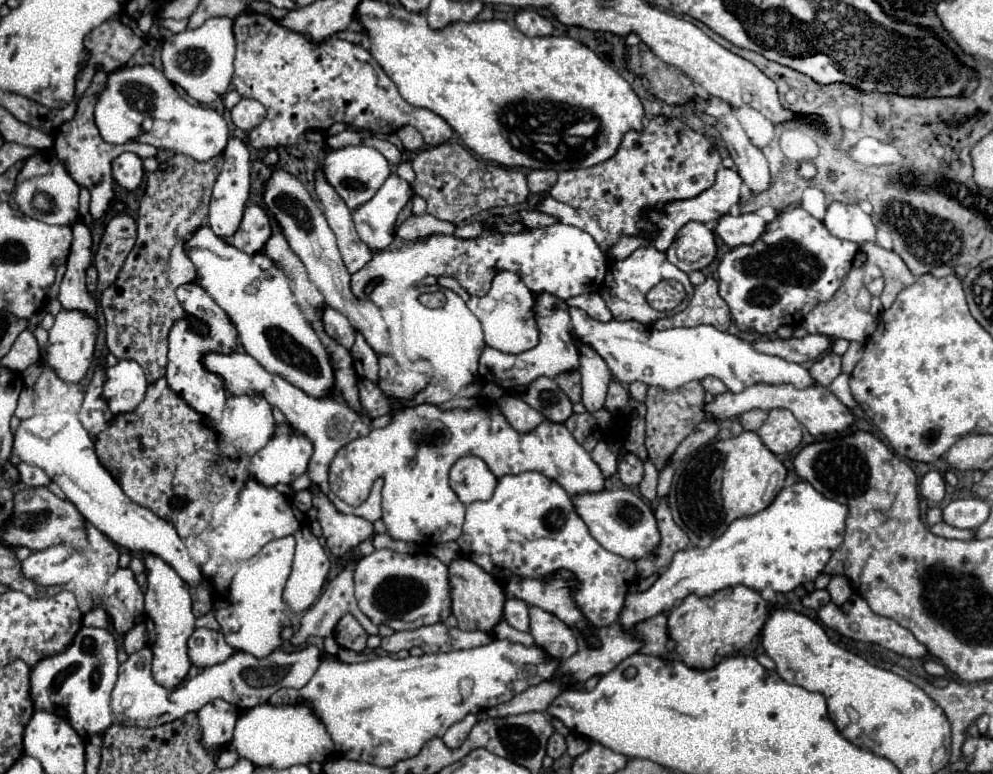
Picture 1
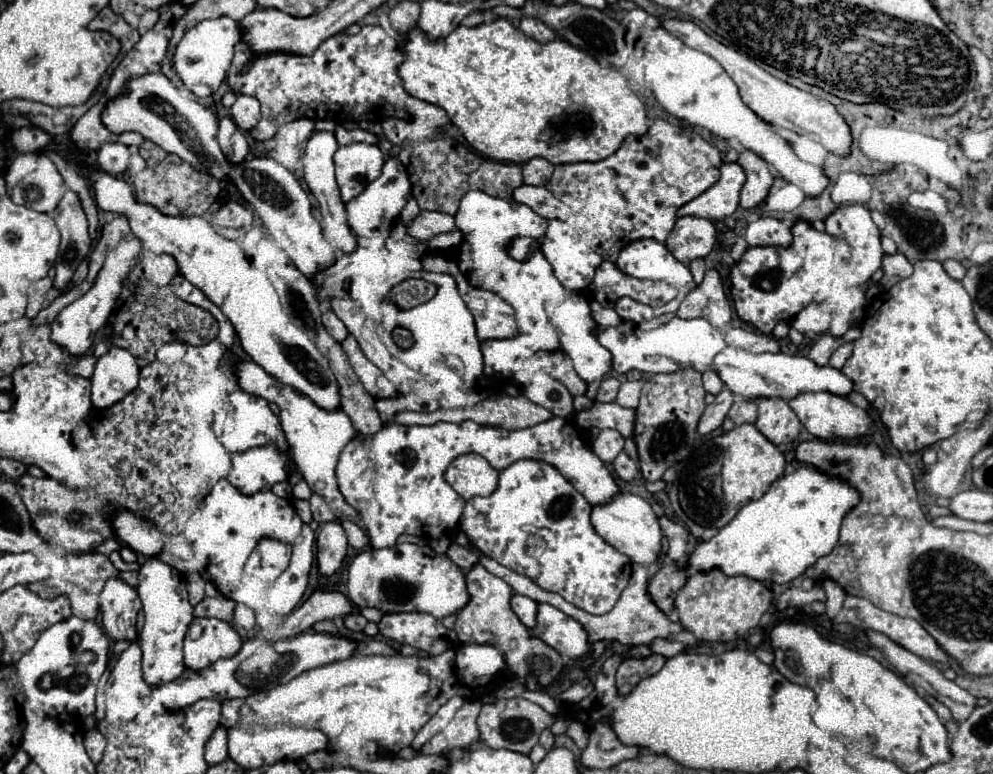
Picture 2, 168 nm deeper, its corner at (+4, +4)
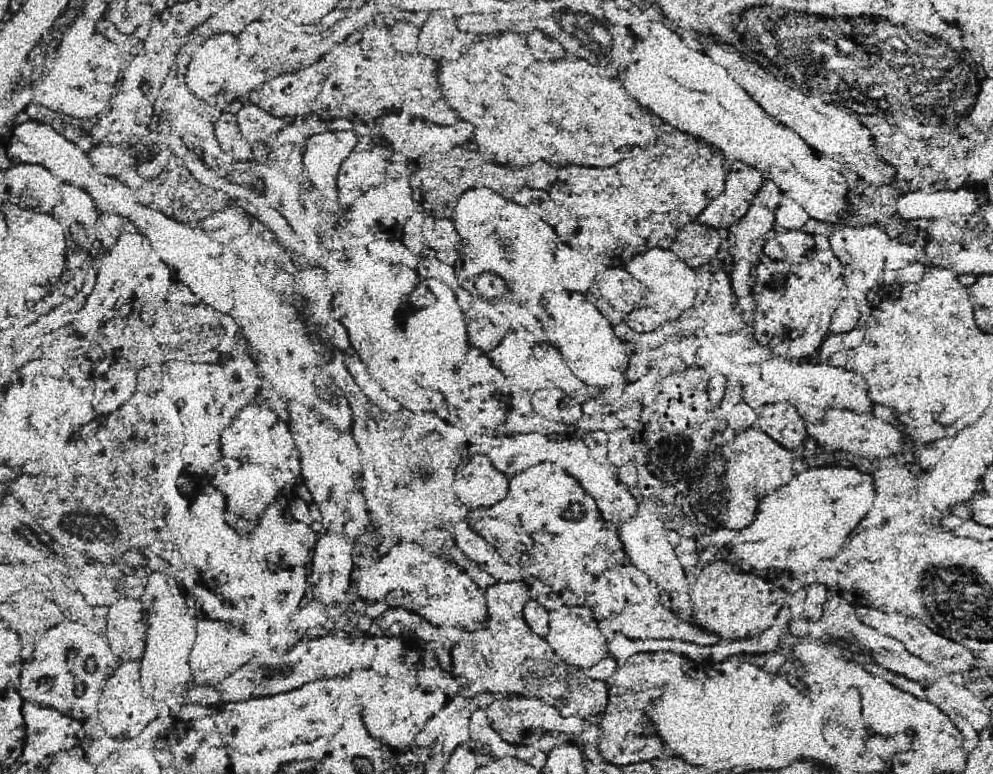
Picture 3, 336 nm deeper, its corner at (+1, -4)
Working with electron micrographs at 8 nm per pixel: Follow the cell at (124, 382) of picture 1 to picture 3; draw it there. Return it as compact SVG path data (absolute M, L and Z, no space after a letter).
M102 360L94 363L92 369L95 385L94 410L98 414L114 412L124 400L128 400L136 390L136 370L124 360L114 362Z

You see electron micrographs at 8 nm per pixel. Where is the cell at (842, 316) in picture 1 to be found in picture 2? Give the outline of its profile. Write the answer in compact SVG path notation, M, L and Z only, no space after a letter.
M811 304L805 310L801 310L801 314L797 314L797 318L791 320L791 326L795 330L799 330L801 334L807 334L807 332L823 334L829 330L829 318L823 316L823 310L819 308L819 304Z

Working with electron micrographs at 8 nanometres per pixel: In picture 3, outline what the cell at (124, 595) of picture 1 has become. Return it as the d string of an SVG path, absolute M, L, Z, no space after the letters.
M120 598L110 606L108 642L121 661L140 662L146 648L146 632L142 626L142 602Z

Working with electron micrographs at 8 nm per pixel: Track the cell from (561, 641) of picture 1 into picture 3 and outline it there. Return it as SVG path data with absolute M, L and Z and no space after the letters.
M560 606L548 612L548 636L544 638L548 648L560 656L568 666L576 670L588 670L594 666L604 654L604 638L600 630L592 626L588 610L584 606Z

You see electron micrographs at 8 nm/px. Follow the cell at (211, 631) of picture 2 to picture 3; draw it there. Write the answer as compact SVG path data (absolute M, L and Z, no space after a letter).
M200 620L197 627L197 636L192 654L190 654L190 670L192 670L192 682L196 686L204 684L218 684L226 676L234 674L238 668L248 664L256 654L256 636L252 632L244 632L242 628L220 622L220 620Z

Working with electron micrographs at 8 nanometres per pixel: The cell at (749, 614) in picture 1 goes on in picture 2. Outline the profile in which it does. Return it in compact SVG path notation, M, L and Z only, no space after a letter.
M717 568L691 574L675 598L683 628L693 632L701 642L731 642L749 634L769 610L771 602L773 592L763 582L747 576L727 576Z

